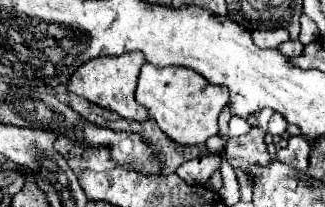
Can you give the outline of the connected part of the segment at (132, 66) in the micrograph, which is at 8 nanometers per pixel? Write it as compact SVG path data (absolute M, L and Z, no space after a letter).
M126 52L122 56L100 56L94 58L86 64L82 64L70 78L68 82L68 92L86 98L88 102L102 106L106 110L112 110L116 114L120 114L126 120L136 120L136 122L144 122L148 120L148 110L136 102L134 98L134 90L136 90L136 80L140 74L140 68L144 64L144 56L140 52Z

